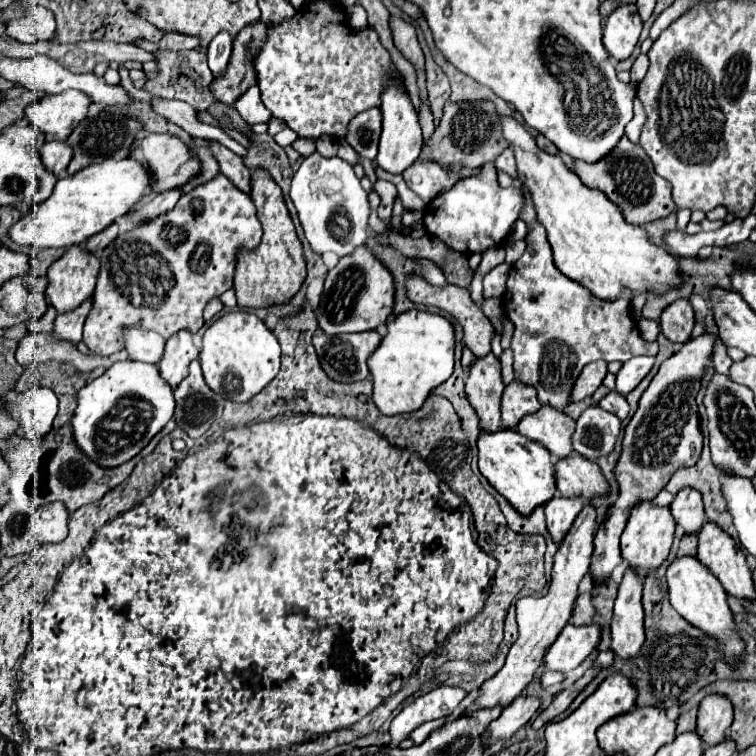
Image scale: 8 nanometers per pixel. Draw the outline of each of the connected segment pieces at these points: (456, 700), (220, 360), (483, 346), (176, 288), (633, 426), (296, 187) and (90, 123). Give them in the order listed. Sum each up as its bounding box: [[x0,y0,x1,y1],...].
[[390,686,466,742],[200,312,280,402],[408,276,494,358],[84,174,262,356],[590,332,714,580],[290,152,370,256],[68,112,142,174]]

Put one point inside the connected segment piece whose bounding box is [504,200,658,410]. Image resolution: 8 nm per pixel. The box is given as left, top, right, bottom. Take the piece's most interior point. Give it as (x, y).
(566, 328)

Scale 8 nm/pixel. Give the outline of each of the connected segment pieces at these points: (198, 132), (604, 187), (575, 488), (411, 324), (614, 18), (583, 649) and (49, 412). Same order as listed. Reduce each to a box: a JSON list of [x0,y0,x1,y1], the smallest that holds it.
[[154,98,246,156],[576,136,676,226],[556,454,608,502],[368,310,454,416],[602,4,642,60],[544,624,602,672],[18,388,58,446]]

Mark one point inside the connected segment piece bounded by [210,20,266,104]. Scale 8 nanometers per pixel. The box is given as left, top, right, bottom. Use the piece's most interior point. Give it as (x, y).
(239, 74)

